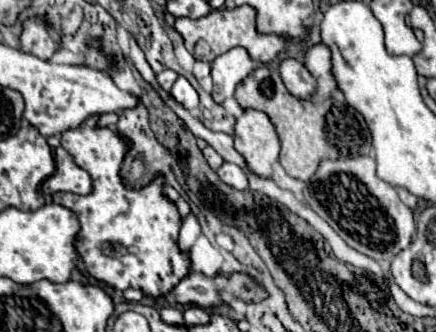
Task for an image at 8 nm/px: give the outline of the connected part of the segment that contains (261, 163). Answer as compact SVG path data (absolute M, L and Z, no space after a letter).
M245 109L243 115L235 123L235 149L245 157L251 171L263 177L271 177L273 163L279 159L279 137L275 133L275 127L271 125L269 117L263 111L257 109Z

